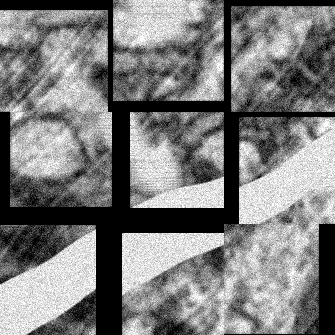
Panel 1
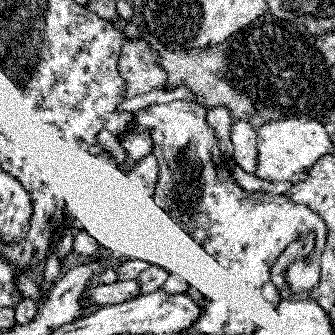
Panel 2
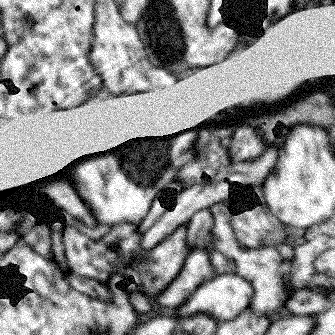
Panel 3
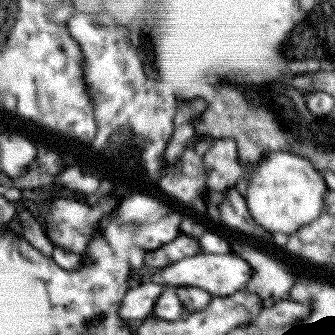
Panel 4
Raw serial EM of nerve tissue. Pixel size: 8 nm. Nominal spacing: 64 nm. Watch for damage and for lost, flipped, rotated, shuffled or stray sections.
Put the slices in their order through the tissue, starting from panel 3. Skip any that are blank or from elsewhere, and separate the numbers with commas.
3, 4, 1, 2

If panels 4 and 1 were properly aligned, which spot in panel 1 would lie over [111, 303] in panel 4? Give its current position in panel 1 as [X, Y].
[216, 14]

